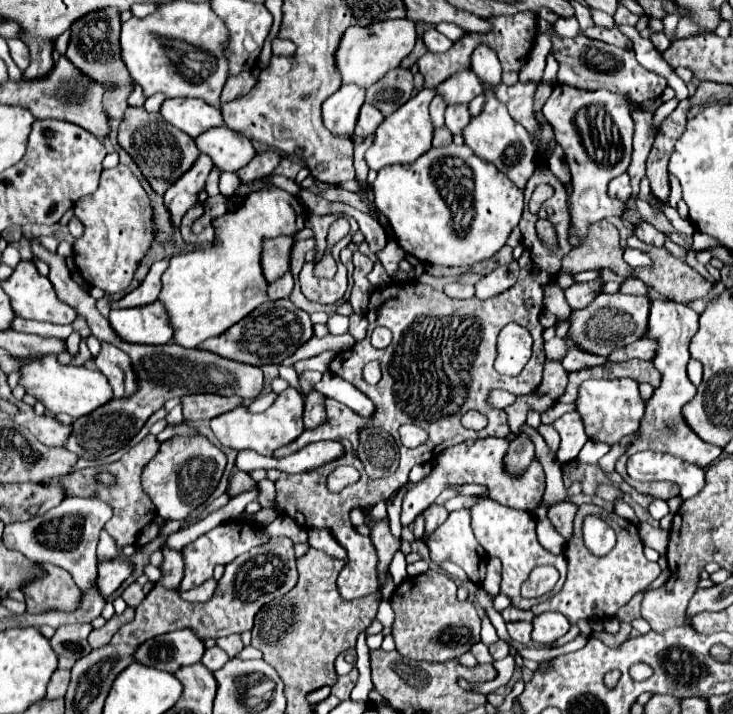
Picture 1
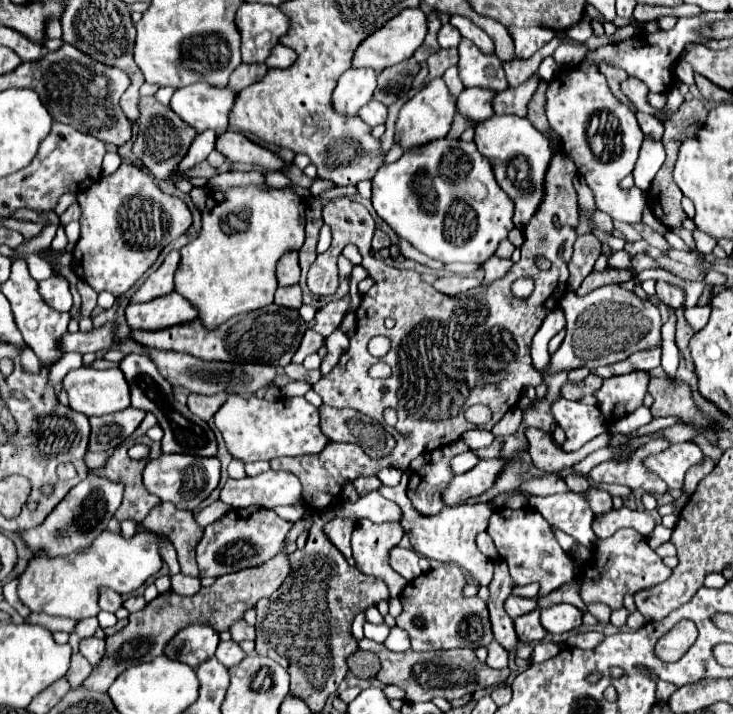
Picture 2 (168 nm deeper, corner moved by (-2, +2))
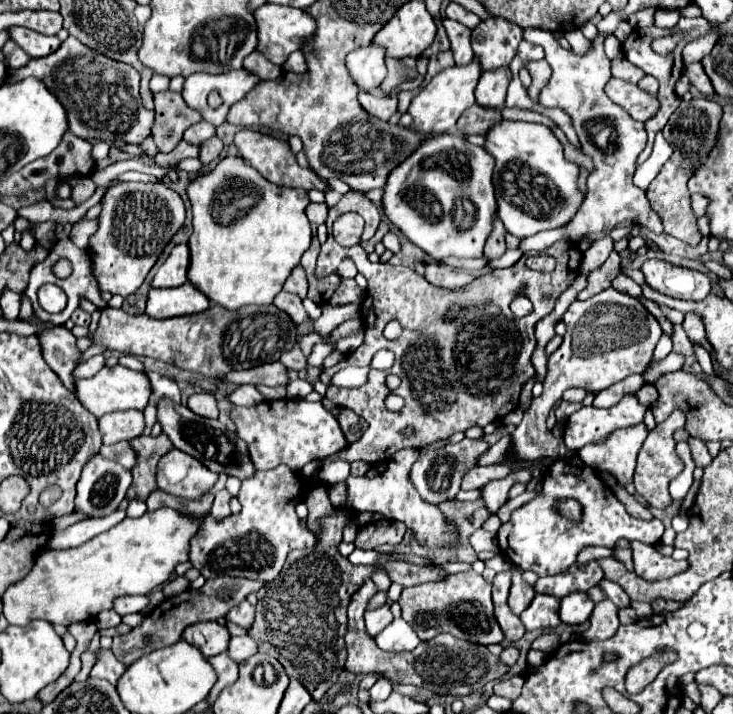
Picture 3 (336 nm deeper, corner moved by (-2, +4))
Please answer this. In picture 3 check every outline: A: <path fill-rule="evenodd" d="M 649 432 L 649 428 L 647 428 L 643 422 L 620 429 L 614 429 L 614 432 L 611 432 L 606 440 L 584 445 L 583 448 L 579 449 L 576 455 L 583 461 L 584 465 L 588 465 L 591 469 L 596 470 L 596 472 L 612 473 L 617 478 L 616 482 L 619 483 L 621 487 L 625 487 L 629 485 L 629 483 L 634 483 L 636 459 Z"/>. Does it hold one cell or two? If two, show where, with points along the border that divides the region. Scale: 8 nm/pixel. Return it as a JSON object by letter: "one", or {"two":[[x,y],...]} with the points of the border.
{"A":"one"}

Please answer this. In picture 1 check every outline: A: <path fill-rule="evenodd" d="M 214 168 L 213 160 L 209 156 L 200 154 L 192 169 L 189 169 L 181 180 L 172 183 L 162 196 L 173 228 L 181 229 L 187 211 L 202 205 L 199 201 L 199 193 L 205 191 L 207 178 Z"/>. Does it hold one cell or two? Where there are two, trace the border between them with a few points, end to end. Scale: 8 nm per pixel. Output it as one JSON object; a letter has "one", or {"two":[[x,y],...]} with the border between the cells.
{"A":"one"}

